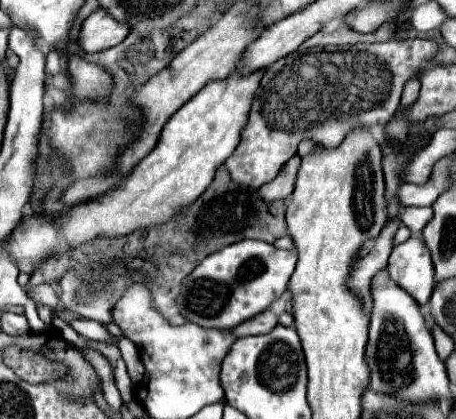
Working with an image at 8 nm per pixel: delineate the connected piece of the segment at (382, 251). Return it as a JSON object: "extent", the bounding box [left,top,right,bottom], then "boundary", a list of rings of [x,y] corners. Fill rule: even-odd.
{"extent":[347,219,399,313],"boundary":[[[393,219],[391,223],[387,223],[383,227],[379,237],[375,239],[373,249],[353,265],[351,275],[347,279],[347,287],[351,289],[353,295],[359,295],[359,301],[363,303],[363,309],[367,313],[371,311],[371,305],[373,305],[371,281],[379,271],[383,271],[387,267],[387,259],[389,259],[391,249],[393,249],[391,239],[393,239],[397,227],[399,227],[399,219]]]}

